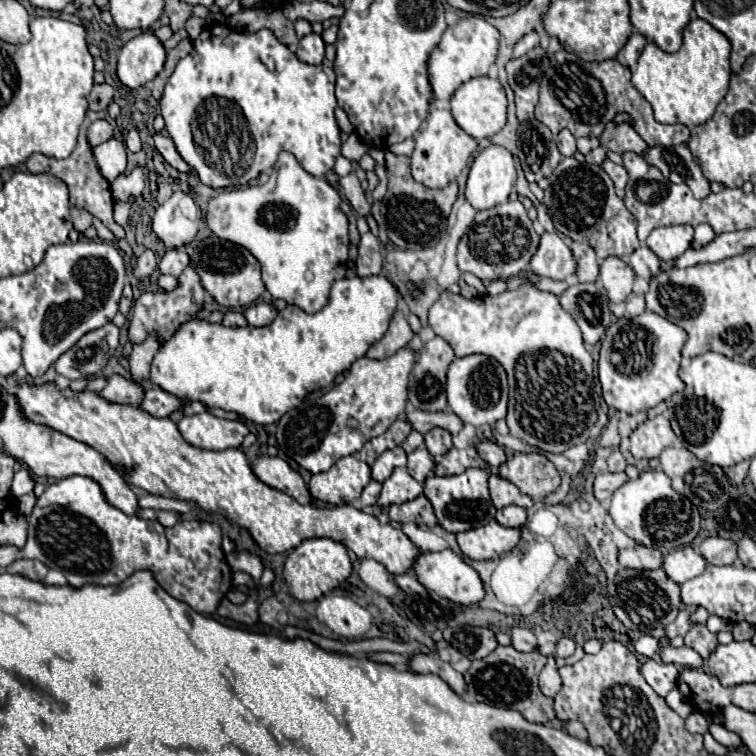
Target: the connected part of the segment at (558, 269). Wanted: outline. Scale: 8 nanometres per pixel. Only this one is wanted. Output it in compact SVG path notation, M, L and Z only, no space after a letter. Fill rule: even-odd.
M542 234L540 246L532 256L530 268L538 276L546 276L552 280L566 280L576 272L576 260L572 250L564 244L558 234Z

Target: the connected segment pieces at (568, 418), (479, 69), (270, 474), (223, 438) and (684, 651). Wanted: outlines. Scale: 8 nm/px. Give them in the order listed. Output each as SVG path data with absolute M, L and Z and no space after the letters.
M522 284L516 290L498 294L498 296L476 296L466 300L460 294L442 292L440 298L430 308L430 326L444 338L456 356L468 354L488 354L496 358L506 374L510 384L510 402L508 402L508 428L510 434L524 440L530 446L540 448L542 452L562 454L564 450L578 444L572 438L572 430L566 430L566 424L572 428L574 422L582 418L596 416L594 408L594 376L592 376L592 356L584 346L582 332L576 326L576 320L560 306L558 298L550 292L542 292L530 284Z
M466 16L456 26L448 26L442 34L442 40L438 46L430 52L428 58L428 80L432 86L432 98L434 100L448 100L460 84L468 82L476 76L486 76L488 68L496 60L498 52L498 30L488 24L482 16Z
M262 456L262 458L258 458L256 464L252 464L252 470L262 482L266 482L272 488L284 490L300 504L314 504L302 476L296 470L292 470L288 466L288 462L284 462L282 458Z
M210 412L184 416L178 422L178 430L184 440L204 450L238 448L248 434L248 428L240 420L222 420Z
M664 646L660 648L660 658L662 662L672 662L676 666L686 666L686 668L702 668L704 664L702 656L688 646L680 646L680 648Z

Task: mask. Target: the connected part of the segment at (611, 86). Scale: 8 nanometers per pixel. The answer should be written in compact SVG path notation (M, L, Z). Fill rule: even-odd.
M558 50L550 56L550 68L540 84L540 102L536 106L536 118L544 122L552 134L568 128L576 138L600 136L604 126L618 114L626 112L634 119L634 129L648 146L678 146L686 144L690 132L684 124L660 124L656 122L649 102L632 86L630 68L618 60L586 62L574 52Z

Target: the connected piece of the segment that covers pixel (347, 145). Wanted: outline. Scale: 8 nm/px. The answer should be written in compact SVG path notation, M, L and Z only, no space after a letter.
M352 132L352 134L348 136L348 140L342 144L342 156L348 158L348 160L360 160L366 152L368 152L366 144L364 144L354 132Z

